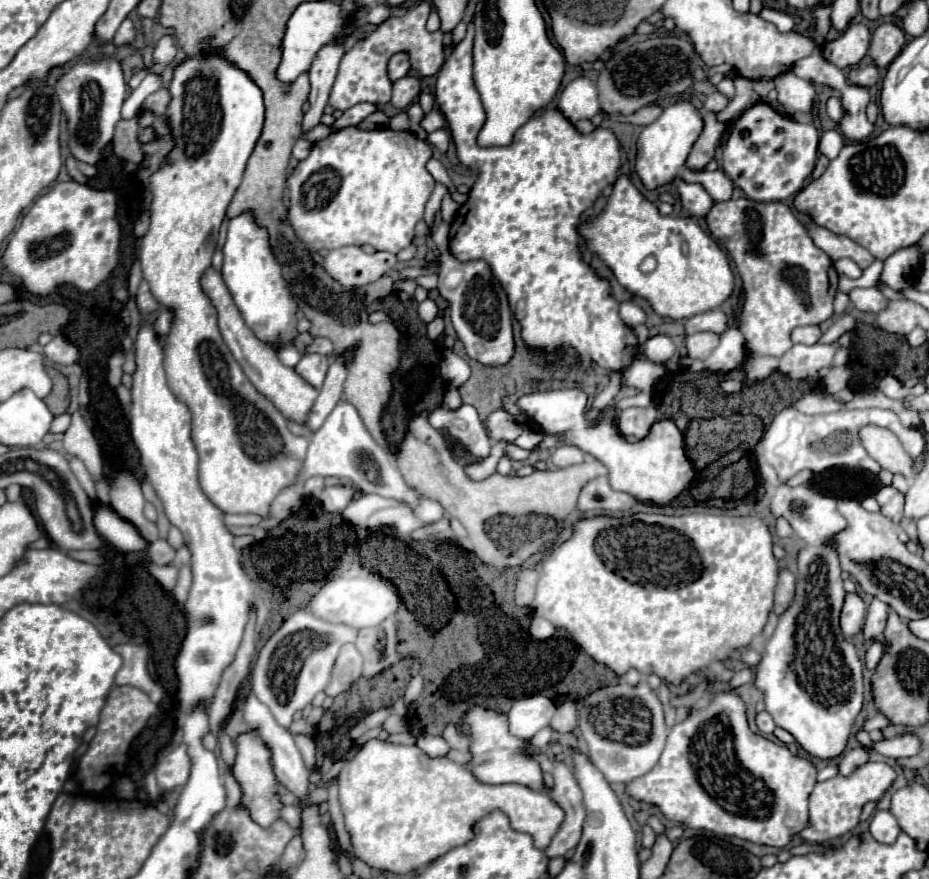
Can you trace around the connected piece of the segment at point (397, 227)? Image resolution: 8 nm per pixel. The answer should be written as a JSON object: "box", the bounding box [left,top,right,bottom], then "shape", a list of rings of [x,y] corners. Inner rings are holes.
{"box":[288,127,436,253],"shape":[[[346,127],[342,131],[336,131],[336,133],[330,133],[324,141],[316,143],[310,151],[310,155],[302,161],[296,163],[296,167],[290,171],[288,175],[288,195],[290,195],[290,205],[288,205],[288,219],[294,227],[294,231],[298,233],[298,237],[304,241],[304,245],[308,249],[314,249],[314,251],[320,251],[320,249],[338,249],[338,247],[344,247],[344,245],[370,245],[374,247],[376,251],[388,251],[388,253],[398,253],[400,249],[408,247],[414,239],[414,227],[416,223],[424,217],[424,207],[426,207],[426,201],[436,185],[436,181],[432,179],[432,175],[428,173],[426,169],[426,163],[432,159],[432,147],[428,141],[422,141],[422,139],[416,139],[410,131],[392,131],[388,127],[382,127],[382,129],[374,129],[374,131],[362,131],[358,127]]]}

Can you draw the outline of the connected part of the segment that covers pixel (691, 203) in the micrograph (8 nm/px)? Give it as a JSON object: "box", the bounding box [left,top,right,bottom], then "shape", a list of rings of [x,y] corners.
{"box":[676,177,714,217],"shape":[[[676,177],[676,185],[678,185],[678,193],[680,193],[680,201],[682,207],[686,211],[690,211],[694,217],[706,217],[708,211],[712,209],[714,201],[710,199],[710,195],[700,187],[700,185],[692,185],[692,183],[684,183],[682,179]]]}

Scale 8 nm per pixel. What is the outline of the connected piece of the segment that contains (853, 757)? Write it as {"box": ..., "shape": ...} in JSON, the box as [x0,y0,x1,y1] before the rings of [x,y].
{"box":[838,747,868,775],"shape":[[[858,747],[858,749],[854,749],[854,751],[842,753],[840,763],[838,763],[838,769],[840,769],[842,775],[846,775],[846,773],[852,773],[854,767],[858,767],[858,765],[862,765],[862,763],[866,763],[866,761],[868,761],[868,751],[864,751],[864,749]]]}

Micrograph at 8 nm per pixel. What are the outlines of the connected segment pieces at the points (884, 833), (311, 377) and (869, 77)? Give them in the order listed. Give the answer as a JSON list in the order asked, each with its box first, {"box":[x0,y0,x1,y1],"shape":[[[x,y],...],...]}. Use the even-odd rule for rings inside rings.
[{"box":[870,811,900,843],"shape":[[[876,811],[870,819],[870,833],[880,843],[894,843],[900,833],[900,827],[890,811]]]},{"box":[294,353,328,389],"shape":[[[306,353],[302,355],[302,359],[298,361],[298,365],[294,367],[296,373],[308,381],[312,387],[320,389],[322,387],[322,381],[326,377],[326,371],[328,371],[328,357],[326,355],[318,355],[318,353]]]},{"box":[848,65,876,87],"shape":[[[868,65],[868,67],[858,67],[858,69],[852,69],[848,79],[852,85],[860,85],[860,87],[870,87],[870,85],[876,85],[876,65]]]}]

